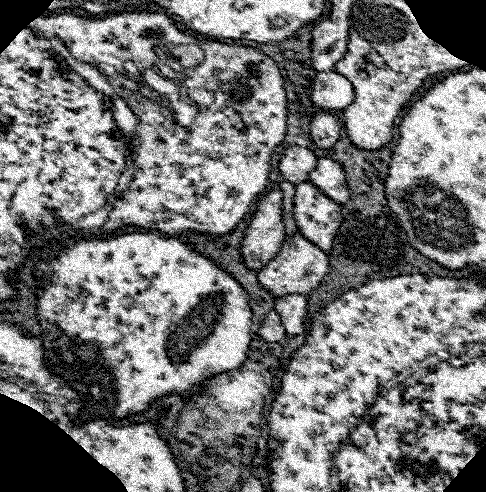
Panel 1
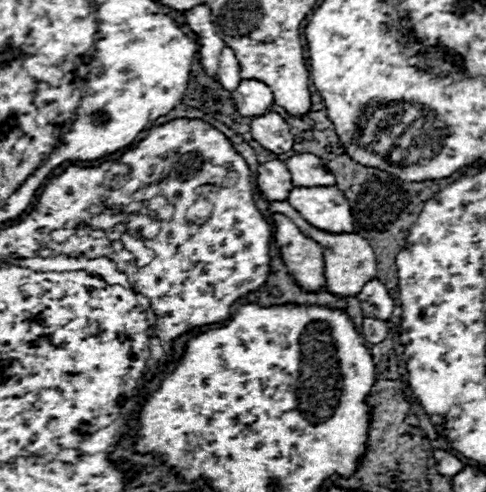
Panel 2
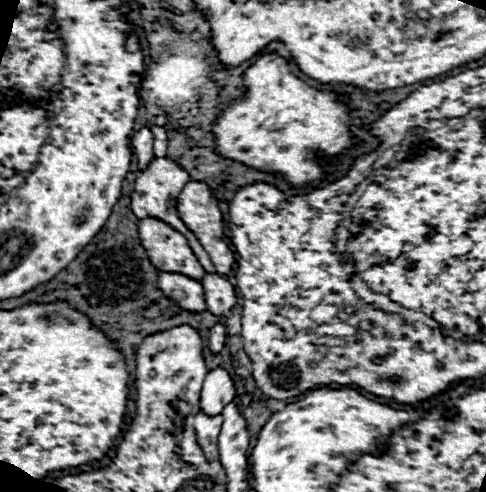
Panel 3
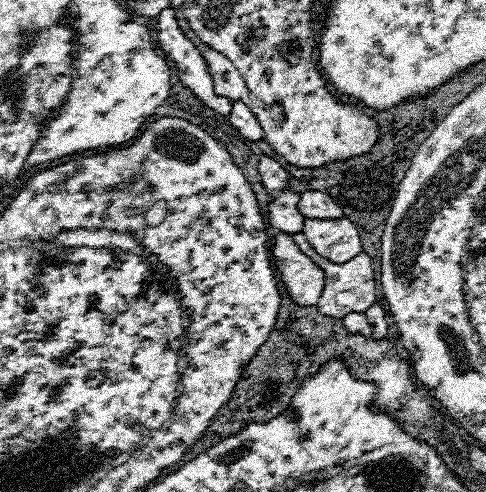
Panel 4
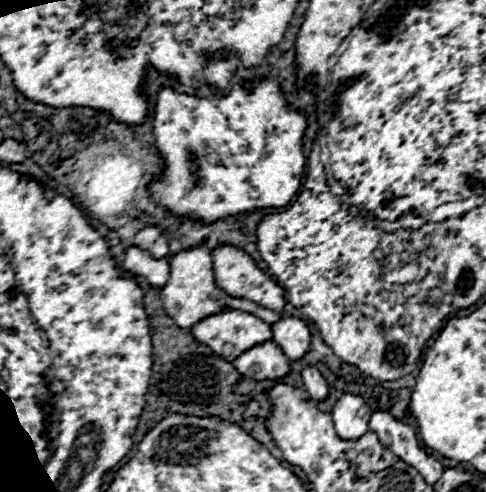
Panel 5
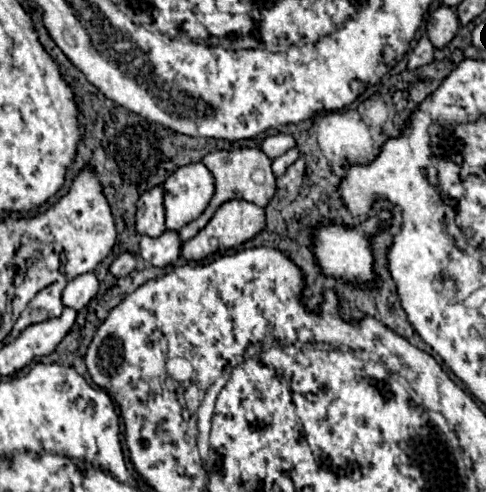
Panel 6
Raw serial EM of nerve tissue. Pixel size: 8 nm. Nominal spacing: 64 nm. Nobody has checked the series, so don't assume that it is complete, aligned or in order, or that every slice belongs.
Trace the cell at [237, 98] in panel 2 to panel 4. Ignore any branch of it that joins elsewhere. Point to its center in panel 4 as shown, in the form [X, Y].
[242, 118]

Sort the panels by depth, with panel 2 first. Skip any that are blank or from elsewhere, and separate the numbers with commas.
2, 1, 5, 3, 6, 4

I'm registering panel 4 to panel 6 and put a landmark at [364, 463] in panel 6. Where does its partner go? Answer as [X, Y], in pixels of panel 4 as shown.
[53, 399]

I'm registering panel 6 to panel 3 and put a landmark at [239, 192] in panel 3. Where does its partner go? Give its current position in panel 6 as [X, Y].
[269, 255]

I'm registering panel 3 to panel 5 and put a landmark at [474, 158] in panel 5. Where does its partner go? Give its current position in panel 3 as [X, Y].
[479, 290]

